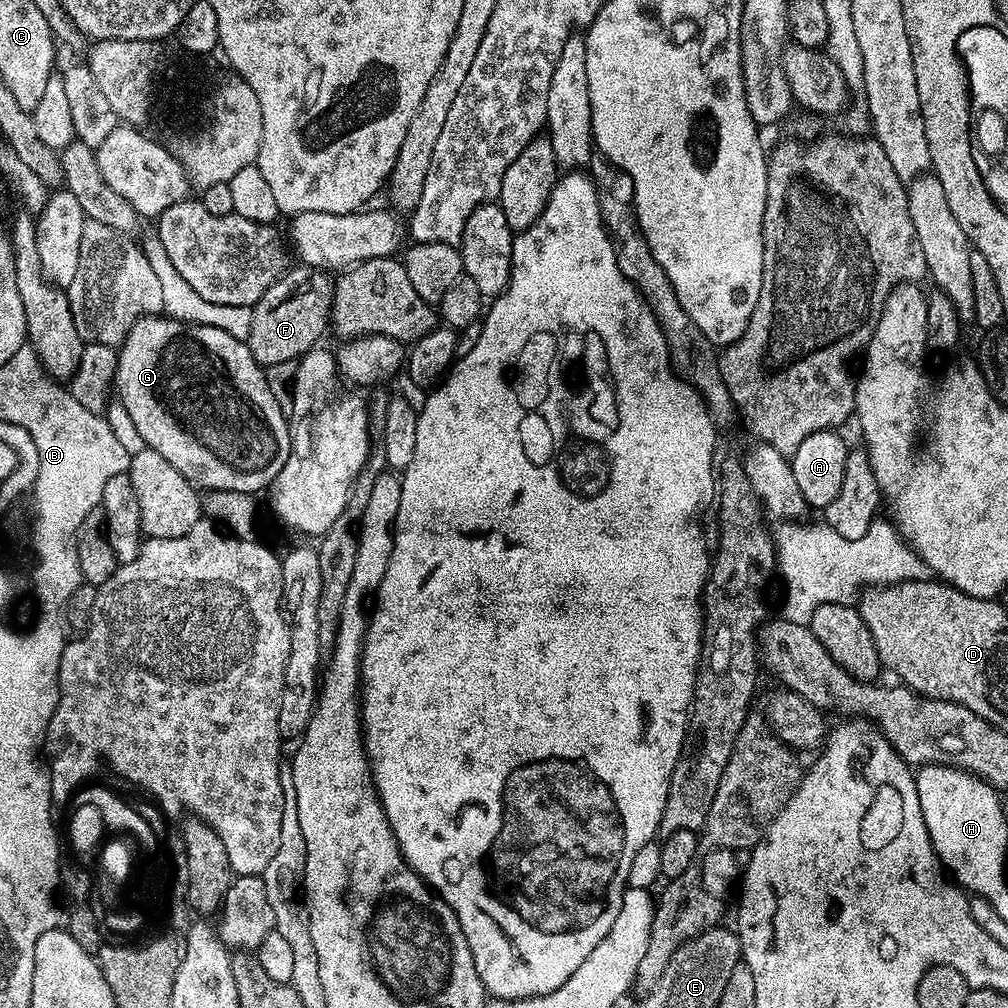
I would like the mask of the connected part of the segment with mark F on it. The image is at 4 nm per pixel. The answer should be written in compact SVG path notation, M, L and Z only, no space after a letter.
M297 267L281 274L251 307L252 321L246 343L261 366L299 360L321 343L320 335L324 331L329 331L333 277L319 268Z

